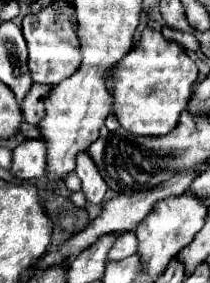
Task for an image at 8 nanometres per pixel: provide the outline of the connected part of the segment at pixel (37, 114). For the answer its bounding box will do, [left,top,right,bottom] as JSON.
[21,84,51,124]

